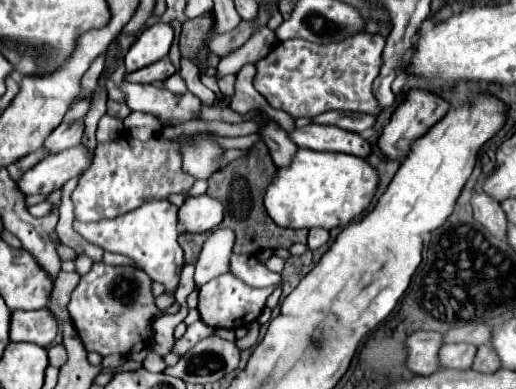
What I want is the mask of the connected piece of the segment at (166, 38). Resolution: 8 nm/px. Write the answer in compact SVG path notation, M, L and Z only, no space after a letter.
M155 23L143 29L125 55L125 69L137 71L163 59L169 53L171 43L173 43L173 27L169 23Z

